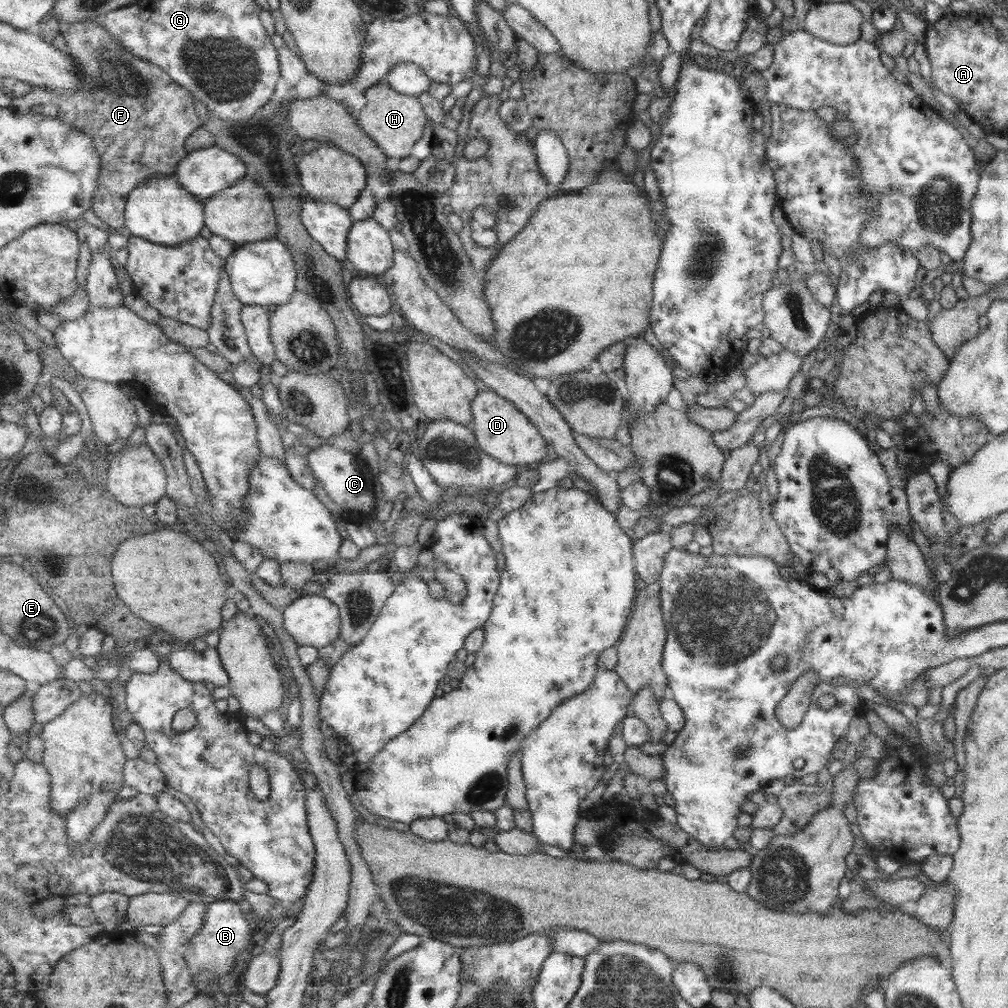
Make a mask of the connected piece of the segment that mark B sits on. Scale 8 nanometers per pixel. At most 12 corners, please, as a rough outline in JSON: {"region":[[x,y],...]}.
{"region":[[210,904],[204,930],[183,949],[194,978],[231,973],[252,947],[246,905]]}

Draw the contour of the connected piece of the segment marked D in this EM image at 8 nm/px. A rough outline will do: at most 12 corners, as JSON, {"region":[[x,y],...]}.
{"region":[[492,391],[473,402],[482,450],[535,464],[549,442],[516,403]]}

